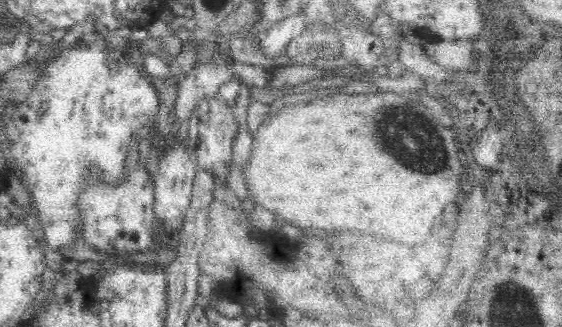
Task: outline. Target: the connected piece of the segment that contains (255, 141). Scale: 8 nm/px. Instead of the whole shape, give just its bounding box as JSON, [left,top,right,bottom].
[242,89,466,241]

